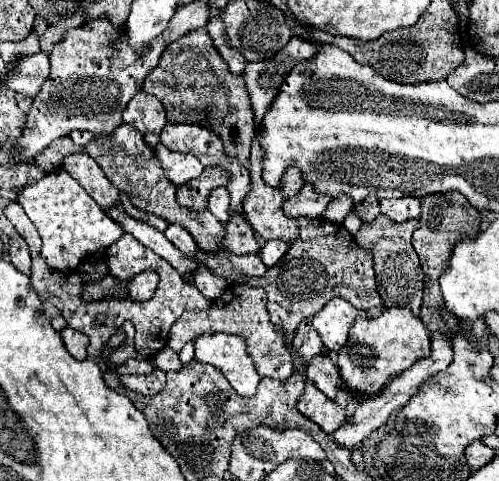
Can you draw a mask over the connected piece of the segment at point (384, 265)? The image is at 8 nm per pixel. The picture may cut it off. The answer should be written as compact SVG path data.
M379 214L371 224L365 224L357 234L355 242L363 248L373 246L373 262L377 274L377 288L387 308L403 306L409 308L413 314L419 314L421 300L423 300L423 268L417 258L417 252L411 246L411 236L419 228L419 220L407 222L393 222L385 214Z

